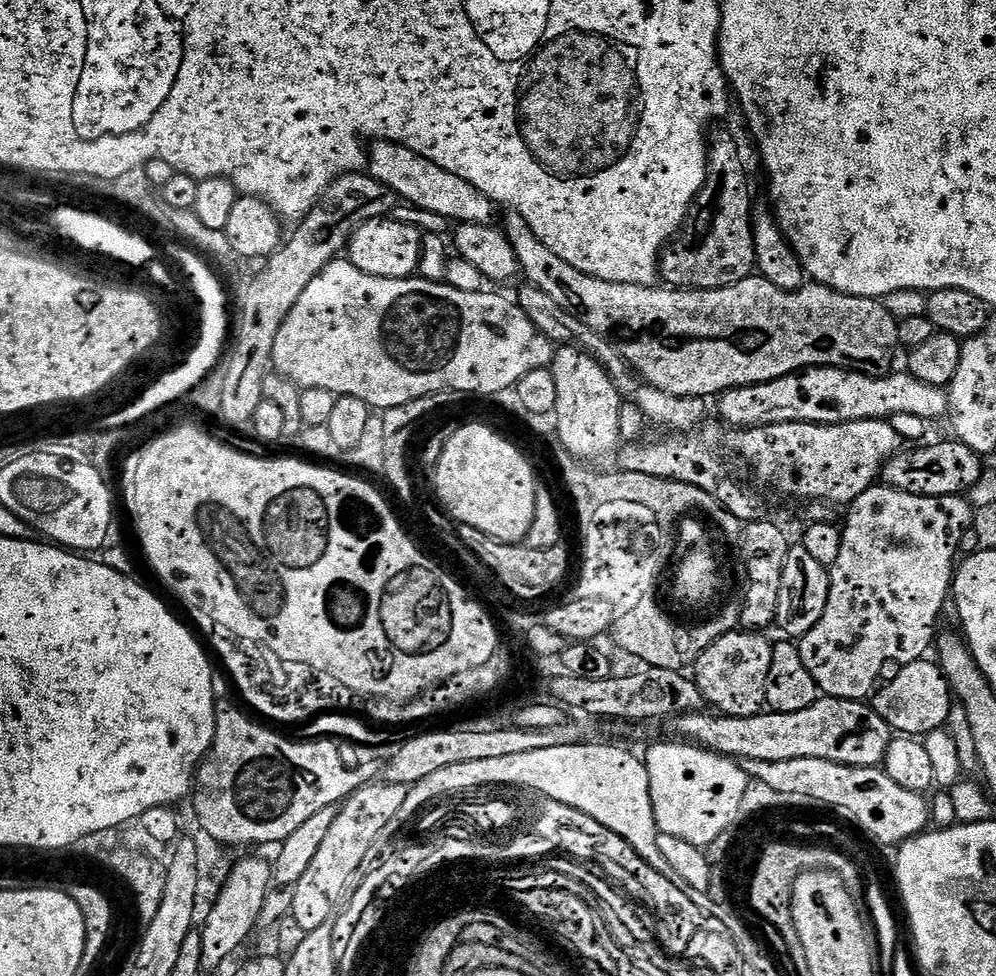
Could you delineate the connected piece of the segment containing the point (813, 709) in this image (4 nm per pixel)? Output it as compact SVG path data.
M821 695L819 700L806 706L806 710L797 712L765 710L758 716L738 718L697 710L675 717L674 723L680 735L677 737L729 758L765 759L766 762L818 758L874 768L883 765L894 735L892 727L867 703L826 695Z

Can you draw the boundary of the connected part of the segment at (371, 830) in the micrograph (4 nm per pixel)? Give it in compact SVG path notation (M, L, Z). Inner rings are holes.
M385 782L372 784L369 788L361 786L337 807L336 817L334 822L330 822L330 831L326 833L326 839L323 840L318 854L314 854L314 859L310 861L306 874L302 874L301 880L298 881L298 890L294 890L294 902L290 915L305 932L318 930L318 926L329 923L337 915L338 909L341 907L340 899L343 898L348 884L351 885L354 881L354 870L358 870L358 866L362 866L362 858L366 858L366 850L370 850L374 838L378 838L378 834L386 826L386 822L390 822L390 818L394 818L394 814L398 814L402 802L406 802L408 790L409 785Z

